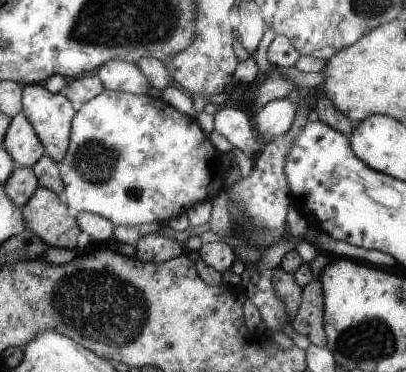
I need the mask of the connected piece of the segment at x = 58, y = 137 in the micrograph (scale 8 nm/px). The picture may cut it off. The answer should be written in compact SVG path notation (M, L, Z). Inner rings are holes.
M24 85L22 92L22 113L34 125L34 130L41 139L49 155L55 162L60 163L69 152L70 130L73 128L73 116L76 107L71 106L71 101L60 93L52 93L41 85Z

